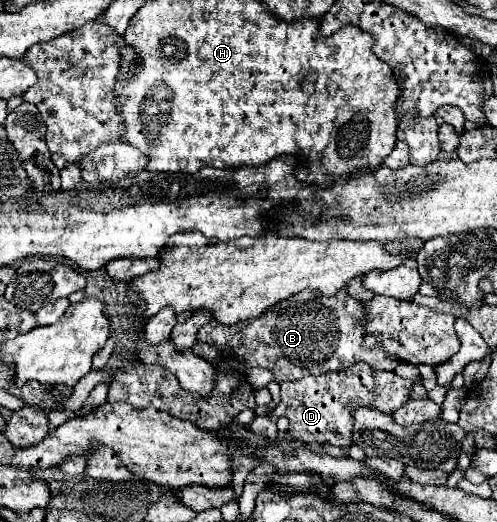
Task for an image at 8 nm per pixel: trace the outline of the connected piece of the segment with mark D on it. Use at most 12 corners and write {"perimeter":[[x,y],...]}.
{"perimeter":[[356,363],[280,383],[304,443],[352,445],[354,411],[392,413],[414,379]]}

